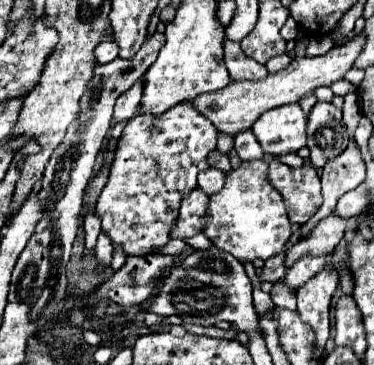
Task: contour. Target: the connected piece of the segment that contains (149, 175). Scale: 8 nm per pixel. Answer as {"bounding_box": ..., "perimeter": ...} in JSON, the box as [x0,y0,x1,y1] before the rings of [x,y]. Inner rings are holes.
{"bounding_box":[96,103,218,255],"perimeter":[[[178,103],[166,111],[166,115],[136,115],[132,117],[116,145],[114,163],[108,183],[96,203],[96,215],[102,223],[102,233],[112,241],[112,247],[120,247],[124,255],[150,255],[162,249],[170,241],[170,231],[178,219],[180,201],[198,187],[198,173],[210,169],[208,155],[216,149],[218,131],[192,103]]]}

